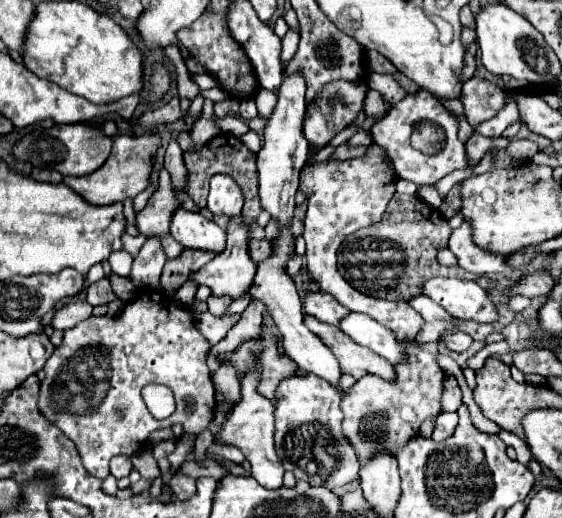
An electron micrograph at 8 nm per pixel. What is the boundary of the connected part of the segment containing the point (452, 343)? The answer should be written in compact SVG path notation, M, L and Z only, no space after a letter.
M455 332L455 334L443 336L443 344L453 352L465 352L473 344L473 338L465 332Z

